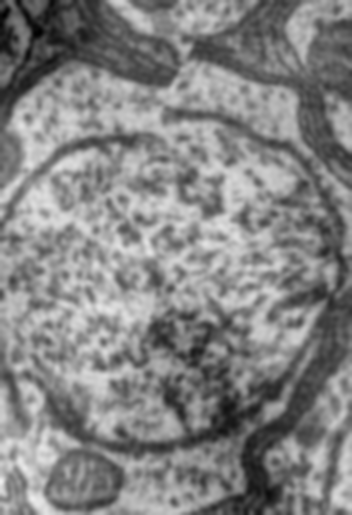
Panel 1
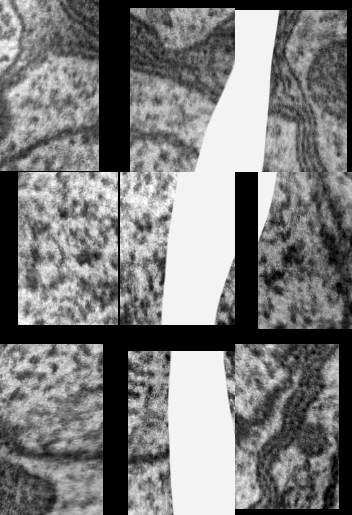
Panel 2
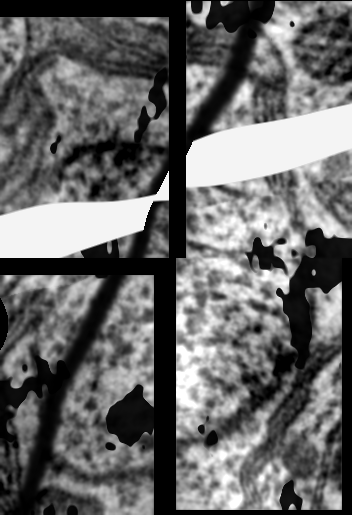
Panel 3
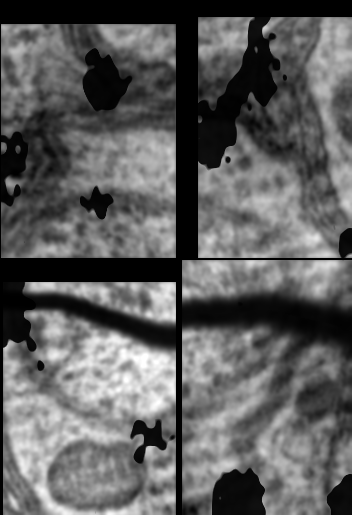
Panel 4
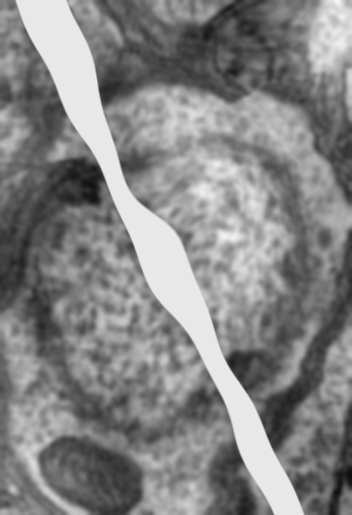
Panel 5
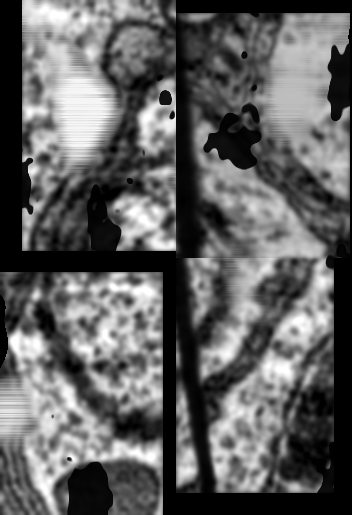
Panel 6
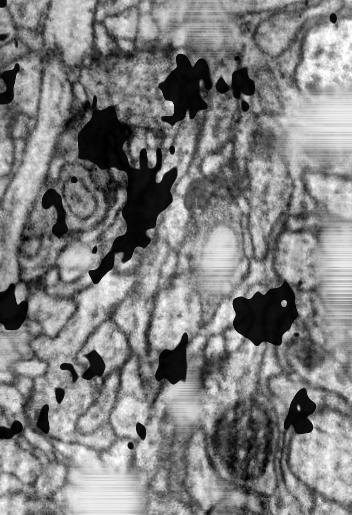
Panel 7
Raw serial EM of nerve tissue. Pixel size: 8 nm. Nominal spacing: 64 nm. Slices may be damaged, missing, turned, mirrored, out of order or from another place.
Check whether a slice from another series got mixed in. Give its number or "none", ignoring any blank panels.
7

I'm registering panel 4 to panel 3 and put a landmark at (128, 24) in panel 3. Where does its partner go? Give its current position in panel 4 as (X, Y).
(135, 69)

